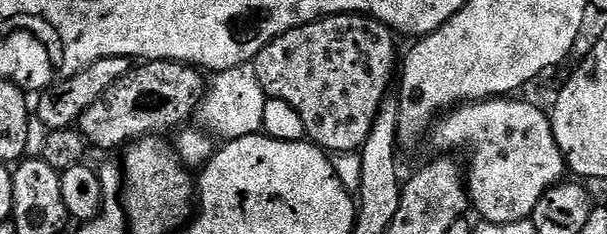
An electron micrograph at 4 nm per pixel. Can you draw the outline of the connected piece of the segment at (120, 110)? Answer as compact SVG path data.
M148 61L139 66L139 69L138 66L131 68L124 79L116 79L116 83L80 115L76 127L84 135L87 146L121 150L141 137L169 134L169 129L185 126L189 122L186 120L197 114L208 81L195 66L183 65L181 61Z

